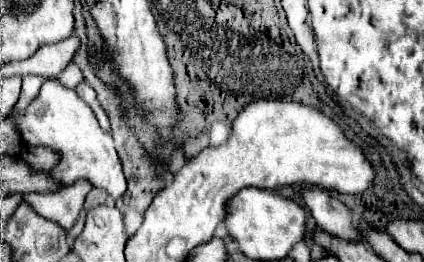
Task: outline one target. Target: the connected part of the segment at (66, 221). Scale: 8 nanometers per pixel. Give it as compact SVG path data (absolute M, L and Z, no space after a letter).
M76 181L68 187L64 187L60 193L50 195L38 195L30 193L24 195L24 201L40 215L48 219L56 219L66 231L70 231L76 222L76 217L84 205L84 197L92 189L90 181Z

